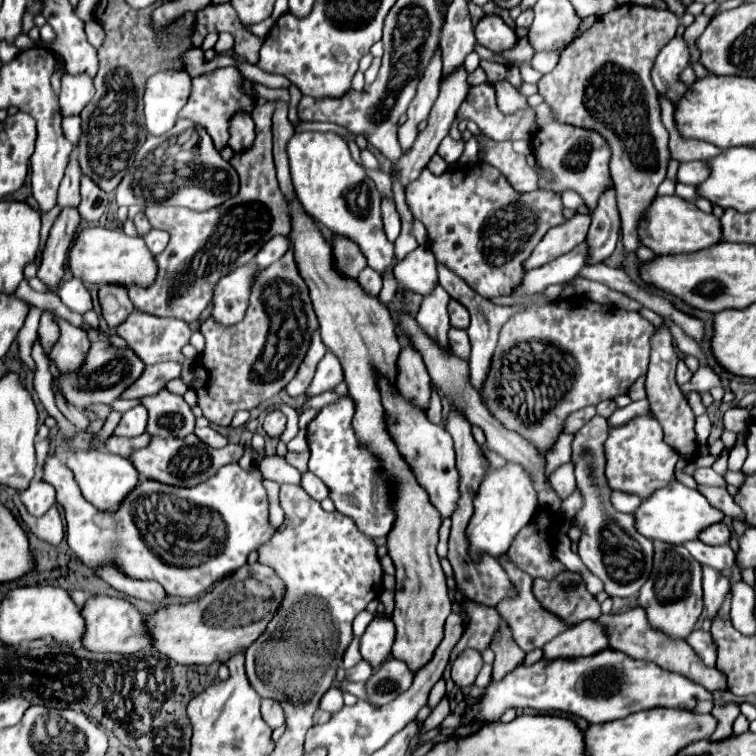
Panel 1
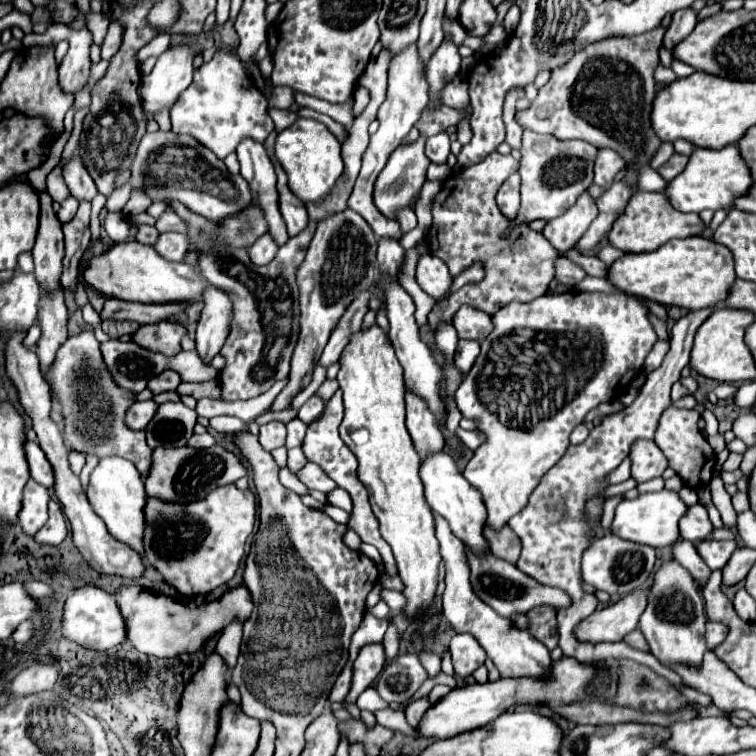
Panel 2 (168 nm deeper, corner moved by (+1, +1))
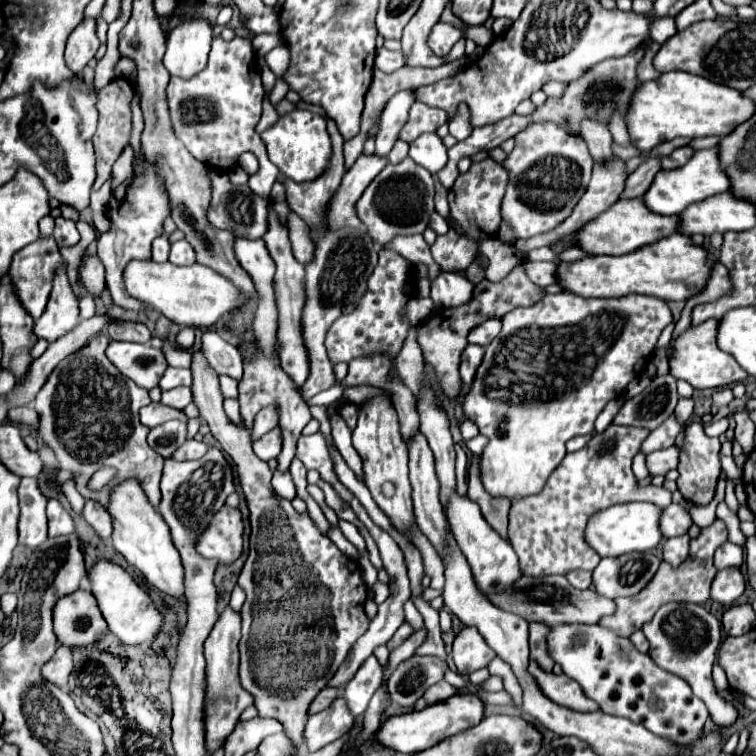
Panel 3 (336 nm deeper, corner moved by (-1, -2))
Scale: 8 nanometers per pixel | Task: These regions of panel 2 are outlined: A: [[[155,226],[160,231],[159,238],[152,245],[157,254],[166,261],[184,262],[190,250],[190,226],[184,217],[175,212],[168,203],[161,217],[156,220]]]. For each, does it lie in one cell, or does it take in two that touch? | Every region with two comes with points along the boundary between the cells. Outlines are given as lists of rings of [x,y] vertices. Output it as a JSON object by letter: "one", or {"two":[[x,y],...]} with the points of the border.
{"A":{"two":[[160,232],[176,231],[188,238]]}}

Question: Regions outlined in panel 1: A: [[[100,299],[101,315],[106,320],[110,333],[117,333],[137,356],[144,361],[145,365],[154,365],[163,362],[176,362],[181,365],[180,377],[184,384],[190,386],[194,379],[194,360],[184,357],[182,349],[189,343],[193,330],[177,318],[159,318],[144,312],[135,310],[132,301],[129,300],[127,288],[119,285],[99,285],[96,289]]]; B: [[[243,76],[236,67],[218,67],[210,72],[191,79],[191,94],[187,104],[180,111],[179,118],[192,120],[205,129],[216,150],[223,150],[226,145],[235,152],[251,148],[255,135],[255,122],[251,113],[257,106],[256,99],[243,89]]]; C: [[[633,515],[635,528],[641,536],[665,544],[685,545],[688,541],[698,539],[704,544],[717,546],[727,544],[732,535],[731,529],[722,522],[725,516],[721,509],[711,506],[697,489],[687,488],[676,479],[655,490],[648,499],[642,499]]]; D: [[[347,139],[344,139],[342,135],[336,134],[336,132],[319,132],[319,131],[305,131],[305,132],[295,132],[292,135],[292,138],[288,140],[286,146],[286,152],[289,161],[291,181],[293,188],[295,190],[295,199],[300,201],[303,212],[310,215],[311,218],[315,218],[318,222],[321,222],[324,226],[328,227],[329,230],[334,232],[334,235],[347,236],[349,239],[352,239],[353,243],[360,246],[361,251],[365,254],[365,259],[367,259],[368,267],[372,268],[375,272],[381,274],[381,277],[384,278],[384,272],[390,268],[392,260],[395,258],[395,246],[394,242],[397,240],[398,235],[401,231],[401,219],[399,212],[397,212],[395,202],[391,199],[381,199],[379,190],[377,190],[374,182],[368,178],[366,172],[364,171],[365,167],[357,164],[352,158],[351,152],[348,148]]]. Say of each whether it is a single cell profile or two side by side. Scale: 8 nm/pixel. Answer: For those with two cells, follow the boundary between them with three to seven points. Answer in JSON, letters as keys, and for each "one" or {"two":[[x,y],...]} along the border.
{"A":{"two":[[135,310],[125,320],[116,331]]},"B":{"two":[[250,115],[239,112],[228,122],[228,144]]},"C":{"two":[[721,521],[706,527],[697,536],[698,538]]},"D":{"two":[[383,200],[380,204],[383,234],[389,241],[393,242]]}}

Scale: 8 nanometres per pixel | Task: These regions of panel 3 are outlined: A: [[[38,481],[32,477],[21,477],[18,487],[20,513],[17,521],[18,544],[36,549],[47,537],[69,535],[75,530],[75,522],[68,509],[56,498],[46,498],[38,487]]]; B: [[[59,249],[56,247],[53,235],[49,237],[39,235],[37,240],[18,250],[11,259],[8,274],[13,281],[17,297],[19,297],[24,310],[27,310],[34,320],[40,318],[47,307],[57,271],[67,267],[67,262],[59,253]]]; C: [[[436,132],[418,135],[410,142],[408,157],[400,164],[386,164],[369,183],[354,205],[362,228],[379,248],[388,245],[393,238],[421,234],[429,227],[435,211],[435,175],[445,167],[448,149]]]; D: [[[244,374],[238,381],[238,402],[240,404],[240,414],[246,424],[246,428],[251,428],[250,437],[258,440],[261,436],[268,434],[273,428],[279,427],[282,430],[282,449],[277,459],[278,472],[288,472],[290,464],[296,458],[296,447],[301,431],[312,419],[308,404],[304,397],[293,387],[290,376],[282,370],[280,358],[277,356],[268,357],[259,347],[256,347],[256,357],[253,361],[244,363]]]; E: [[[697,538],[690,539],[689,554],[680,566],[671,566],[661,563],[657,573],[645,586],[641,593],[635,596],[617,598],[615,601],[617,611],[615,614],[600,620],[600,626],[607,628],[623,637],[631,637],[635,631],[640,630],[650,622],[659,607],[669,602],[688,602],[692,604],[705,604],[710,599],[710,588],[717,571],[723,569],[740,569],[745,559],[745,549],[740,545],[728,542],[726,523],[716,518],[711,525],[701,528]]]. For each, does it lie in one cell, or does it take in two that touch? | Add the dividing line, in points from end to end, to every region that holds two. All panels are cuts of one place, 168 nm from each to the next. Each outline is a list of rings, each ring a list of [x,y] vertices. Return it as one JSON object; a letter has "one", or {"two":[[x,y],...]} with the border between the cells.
{"A":{"two":[[48,499],[45,507],[48,536]]},"B":"one","C":{"two":[[408,157],[428,169],[434,175]]},"D":{"two":[[278,426],[277,410],[272,405],[266,405],[254,416],[251,427]]},"E":{"two":[[727,541],[713,554],[713,564],[717,570]]}}

